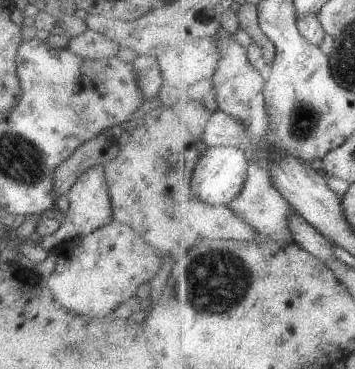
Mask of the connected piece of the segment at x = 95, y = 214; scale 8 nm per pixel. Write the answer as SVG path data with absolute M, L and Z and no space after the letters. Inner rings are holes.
M103 167L94 168L84 172L67 192L69 197L69 209L66 218L61 224L62 228L56 231L54 238L56 244L62 244L74 237L90 234L97 228L106 226L114 221L112 210L112 199L109 191L108 181L105 179Z

